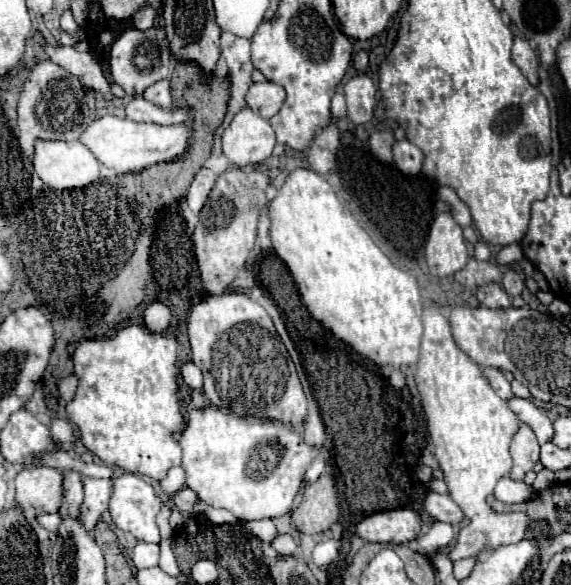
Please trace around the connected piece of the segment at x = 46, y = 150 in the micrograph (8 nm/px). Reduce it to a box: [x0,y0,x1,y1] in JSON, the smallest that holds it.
[34,141,100,189]

